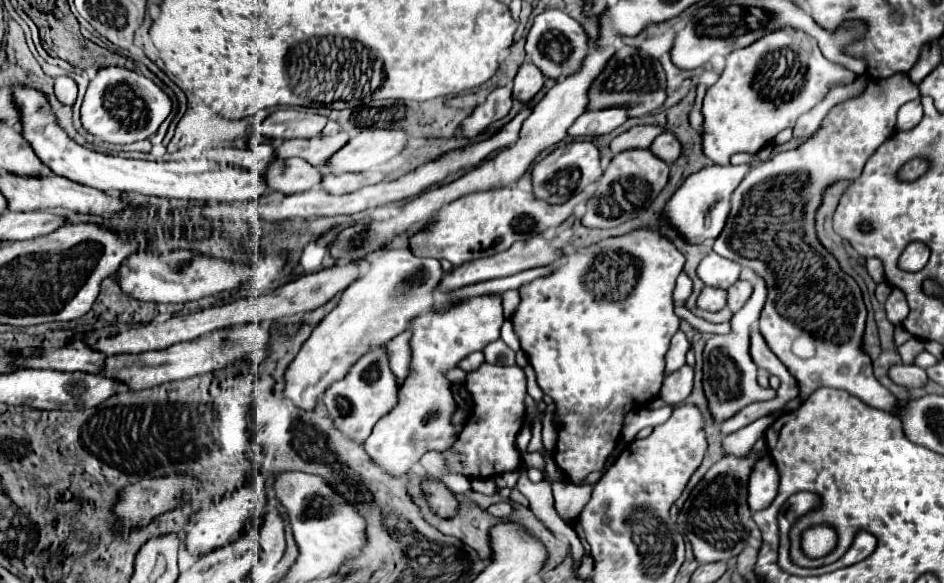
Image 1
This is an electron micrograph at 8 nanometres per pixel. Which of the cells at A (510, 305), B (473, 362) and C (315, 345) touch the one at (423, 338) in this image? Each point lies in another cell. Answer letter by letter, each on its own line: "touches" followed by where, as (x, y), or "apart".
A: touches (502, 309)
B: touches (466, 356)
C: touches (418, 316)

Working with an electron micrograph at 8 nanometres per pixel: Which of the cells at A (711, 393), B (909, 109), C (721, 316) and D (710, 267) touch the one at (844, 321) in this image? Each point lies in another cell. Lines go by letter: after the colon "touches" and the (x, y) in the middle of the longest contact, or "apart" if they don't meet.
A: touches (765, 298)
B: touches (899, 108)
C: apart
D: touches (725, 258)

